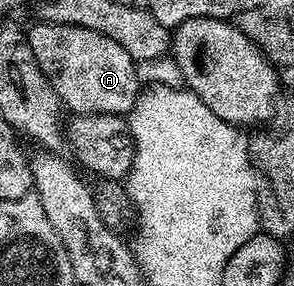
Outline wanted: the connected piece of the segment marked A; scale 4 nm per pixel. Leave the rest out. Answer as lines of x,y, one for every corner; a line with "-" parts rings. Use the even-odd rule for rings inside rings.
37,21
36,26
27,27
30,52
34,52
34,60
38,60
38,68
50,80
54,92
60,97
65,107
72,109
73,115
78,114
118,114
127,115
142,93
140,78
136,75
138,63
136,59
122,48
122,44
114,44
110,36
102,36
102,32
90,32
90,28
78,28
66,24

